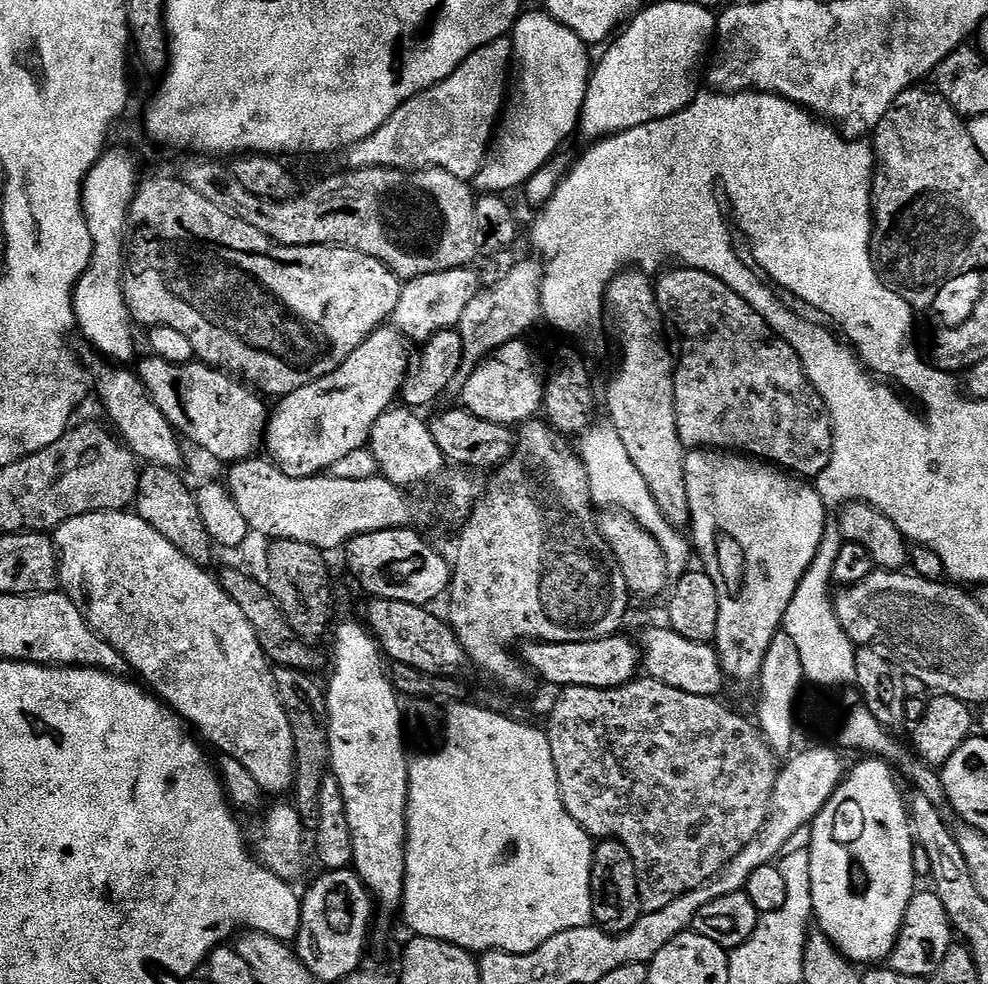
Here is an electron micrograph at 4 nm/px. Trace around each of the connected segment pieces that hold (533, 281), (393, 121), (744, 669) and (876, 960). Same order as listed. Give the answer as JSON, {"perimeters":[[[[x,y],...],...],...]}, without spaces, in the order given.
{"perimeters":[[[[517,259],[516,265],[502,282],[492,287],[485,287],[476,293],[476,297],[462,310],[458,331],[464,347],[465,369],[471,370],[504,344],[523,337],[524,331],[537,319],[541,319],[540,280],[544,276],[541,261]]],[[[499,36],[494,42],[474,50],[450,78],[398,106],[370,138],[347,149],[347,167],[441,168],[454,174],[454,178],[475,181],[506,103],[513,64],[512,41],[508,36]]],[[[727,450],[689,451],[684,457],[684,477],[686,478],[686,494],[690,498],[690,514],[692,515],[690,540],[694,545],[694,552],[698,560],[700,556],[701,562],[704,563],[701,564],[703,571],[708,573],[718,590],[718,628],[714,647],[720,659],[721,673],[729,681],[737,680],[740,684],[746,683],[747,680],[755,681],[762,670],[762,662],[766,658],[766,649],[770,647],[770,642],[774,642],[774,634],[781,631],[786,606],[790,606],[802,578],[814,562],[818,546],[824,540],[826,531],[824,523],[828,520],[829,509],[826,507],[823,498],[817,494],[815,487],[807,479],[797,478],[791,474],[781,474],[775,467],[765,466],[755,458],[749,458],[743,454],[733,454]]],[[[860,758],[856,765],[849,767],[846,772],[846,779],[841,782],[834,794],[822,806],[822,810],[816,815],[816,819],[810,825],[812,841],[806,844],[810,856],[810,890],[813,892],[813,908],[815,923],[818,922],[819,931],[824,937],[838,949],[848,960],[857,966],[876,966],[887,961],[891,957],[896,940],[900,936],[900,927],[904,925],[904,915],[910,906],[912,897],[918,891],[918,877],[914,866],[914,841],[912,828],[908,825],[908,810],[905,797],[900,797],[900,788],[892,781],[893,769],[888,761],[879,758]]]]}

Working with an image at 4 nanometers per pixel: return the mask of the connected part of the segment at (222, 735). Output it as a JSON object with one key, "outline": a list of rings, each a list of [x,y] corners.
{"outline":[[[132,510],[82,514],[78,518],[67,520],[64,523],[63,531],[64,533],[60,535],[65,534],[65,536],[55,537],[54,540],[57,549],[62,550],[63,556],[58,564],[58,572],[62,577],[62,591],[74,602],[74,606],[78,606],[78,610],[86,618],[86,622],[99,634],[101,640],[114,646],[114,650],[118,650],[118,654],[128,663],[129,669],[133,673],[136,671],[141,676],[139,679],[173,712],[178,713],[181,718],[187,721],[205,741],[208,739],[217,748],[217,753],[242,762],[242,766],[246,766],[246,770],[250,770],[254,782],[258,782],[258,786],[262,786],[265,793],[272,795],[273,792],[276,798],[283,797],[280,796],[283,792],[285,794],[291,793],[292,784],[296,781],[296,751],[294,750],[294,734],[290,730],[290,718],[286,718],[286,710],[282,706],[279,694],[276,693],[276,683],[272,677],[273,669],[270,667],[268,657],[265,656],[250,622],[246,622],[246,614],[242,614],[238,602],[234,602],[224,592],[219,579],[215,575],[211,576],[208,570],[205,570],[201,565],[195,564],[189,556],[182,554],[182,550],[178,550],[178,546],[174,546],[174,542],[166,542],[166,538],[162,538],[162,534],[158,534],[158,530],[154,530],[154,526],[147,524]]]}

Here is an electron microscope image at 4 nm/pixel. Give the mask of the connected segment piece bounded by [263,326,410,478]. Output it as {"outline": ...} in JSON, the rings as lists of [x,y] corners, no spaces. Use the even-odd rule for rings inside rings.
{"outline":[[[381,326],[375,328],[369,336],[364,339],[362,344],[358,346],[358,350],[354,350],[354,354],[350,354],[350,358],[346,358],[346,362],[342,362],[342,366],[338,366],[338,370],[334,370],[334,374],[326,374],[326,378],[318,378],[314,382],[310,382],[310,386],[302,386],[302,390],[294,390],[294,394],[286,394],[279,397],[277,408],[271,409],[268,417],[268,426],[264,430],[264,442],[263,447],[268,448],[267,455],[270,457],[273,464],[277,468],[282,470],[282,474],[286,474],[290,478],[310,478],[311,476],[319,476],[330,470],[334,462],[338,462],[339,459],[345,454],[350,454],[354,450],[365,447],[369,443],[372,426],[374,422],[382,416],[382,414],[388,411],[397,403],[398,397],[401,395],[404,386],[404,377],[408,375],[410,371],[410,360],[408,364],[408,348],[410,349],[409,341],[405,340],[404,336],[395,326]]]}

